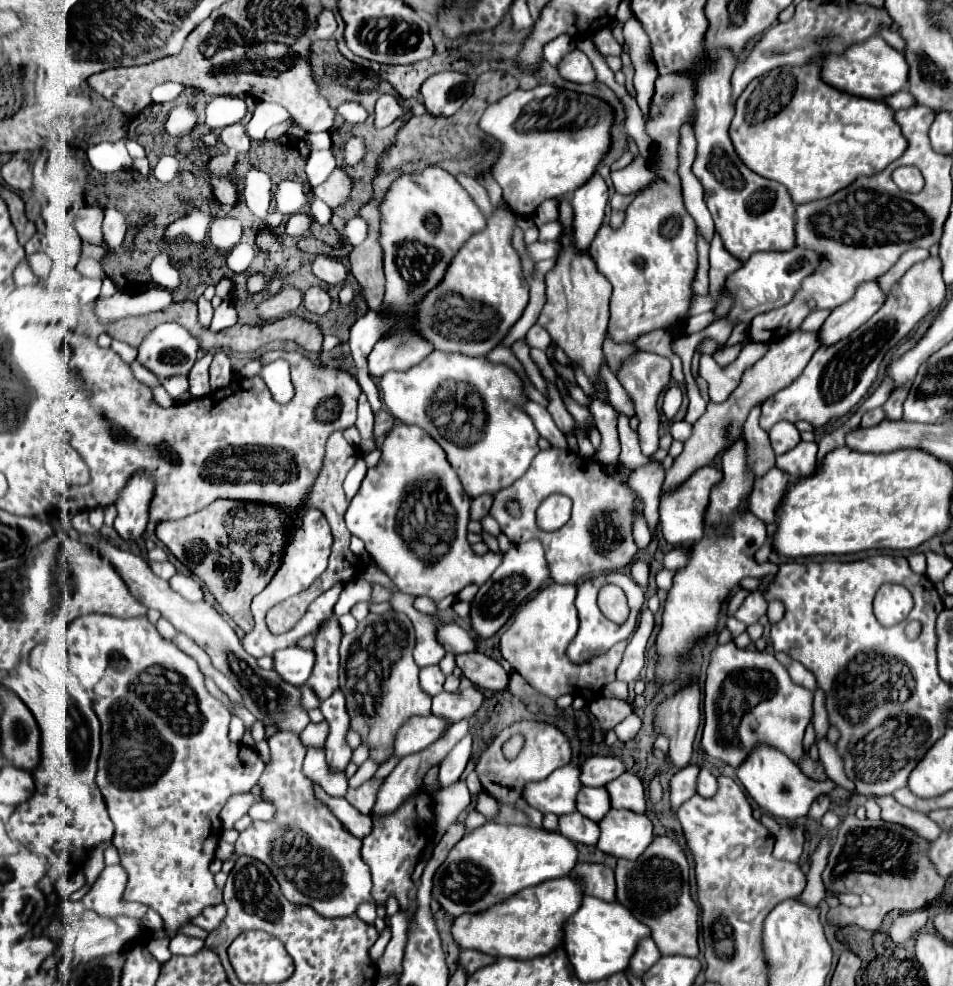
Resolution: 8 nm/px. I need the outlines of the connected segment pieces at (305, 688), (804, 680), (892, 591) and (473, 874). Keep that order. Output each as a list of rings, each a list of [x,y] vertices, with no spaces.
[[[309,684],[299,686],[299,692],[301,692],[301,700],[299,700],[299,704],[303,706],[303,710],[305,710],[305,712],[309,712],[309,710],[313,710],[313,708],[319,708],[319,706],[321,706],[321,700],[317,698],[317,694],[311,690],[311,686],[309,686]]]
[[[776,652],[775,657],[787,668],[787,672],[791,674],[791,678],[797,680],[797,684],[801,684],[801,686],[805,686],[805,688],[809,688],[809,690],[815,690],[815,686],[817,686],[815,676],[813,676],[803,664],[799,664],[799,662],[795,664],[793,659],[783,652]]]
[[[883,584],[873,600],[873,612],[881,626],[895,626],[903,622],[913,608],[909,590],[897,584]]]
[[[487,822],[481,828],[471,830],[465,834],[447,854],[443,864],[433,874],[433,892],[431,896],[441,904],[445,912],[451,916],[459,916],[465,912],[481,912],[505,898],[517,894],[523,888],[537,886],[547,880],[569,876],[569,870],[577,864],[577,848],[575,844],[565,838],[561,832],[549,832],[545,828],[531,828],[531,826],[517,826],[517,824],[497,824]]]

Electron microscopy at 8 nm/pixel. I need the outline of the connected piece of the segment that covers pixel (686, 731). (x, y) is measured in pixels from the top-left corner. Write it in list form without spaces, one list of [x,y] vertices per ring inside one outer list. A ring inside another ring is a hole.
[[[691,684],[657,708],[655,726],[661,734],[669,736],[669,758],[679,770],[685,768],[691,760],[693,740],[701,718],[699,702],[699,686]]]

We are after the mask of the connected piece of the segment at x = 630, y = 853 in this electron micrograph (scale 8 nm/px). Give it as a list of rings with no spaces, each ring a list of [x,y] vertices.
[[[609,810],[599,822],[597,848],[615,858],[635,860],[653,842],[653,824],[645,814]]]

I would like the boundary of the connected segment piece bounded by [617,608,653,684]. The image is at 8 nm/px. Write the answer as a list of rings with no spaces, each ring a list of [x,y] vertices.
[[[643,608],[637,630],[633,632],[633,636],[623,652],[623,660],[617,668],[617,680],[627,682],[627,684],[637,680],[637,676],[645,664],[645,644],[651,636],[651,630],[653,630],[653,612],[649,608]]]

